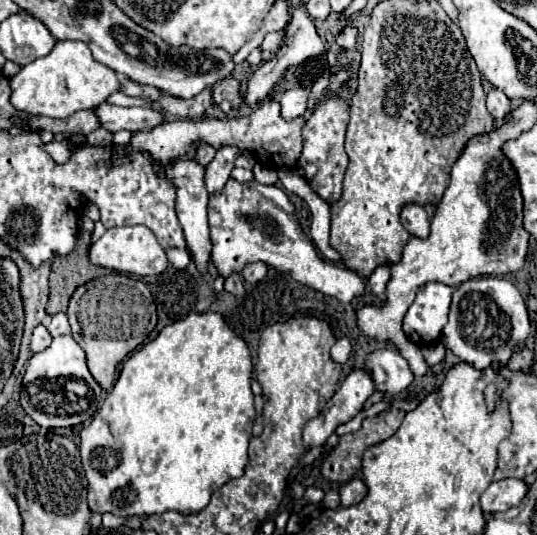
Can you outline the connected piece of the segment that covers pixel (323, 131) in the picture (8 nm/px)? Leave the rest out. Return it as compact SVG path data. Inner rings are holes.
M331 97L315 107L311 117L303 127L303 153L299 159L299 167L305 169L305 179L311 189L321 195L327 203L335 203L341 197L343 171L347 169L347 153L343 149L345 127L349 125L349 107L345 99Z

